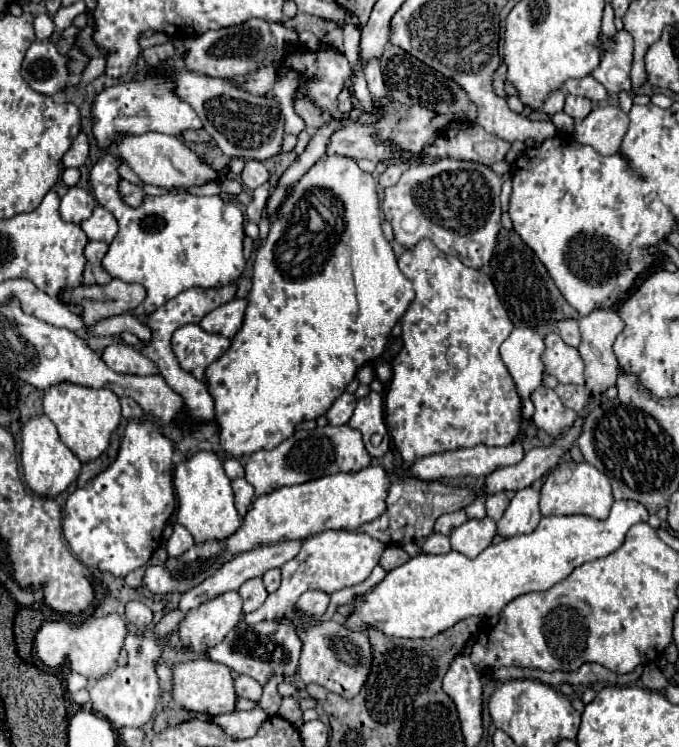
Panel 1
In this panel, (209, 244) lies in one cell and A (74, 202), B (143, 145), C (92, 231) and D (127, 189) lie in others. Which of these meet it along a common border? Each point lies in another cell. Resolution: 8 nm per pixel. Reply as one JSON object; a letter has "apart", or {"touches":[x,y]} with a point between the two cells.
{"A":{"touches":[93,196]},"B":{"touches":[117,154]},"C":{"touches":[114,217]},"D":{"touches":[126,201]}}

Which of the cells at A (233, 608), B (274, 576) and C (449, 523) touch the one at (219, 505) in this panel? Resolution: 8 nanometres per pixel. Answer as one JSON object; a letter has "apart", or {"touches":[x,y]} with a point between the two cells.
{"A":"apart","B":"apart","C":"apart"}

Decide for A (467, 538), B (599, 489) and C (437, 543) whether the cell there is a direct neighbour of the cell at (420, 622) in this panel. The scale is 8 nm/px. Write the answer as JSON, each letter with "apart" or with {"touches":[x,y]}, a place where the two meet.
{"A":{"touches":[467,555]},"B":{"touches":[582,514]},"C":{"touches":[436,554]}}

